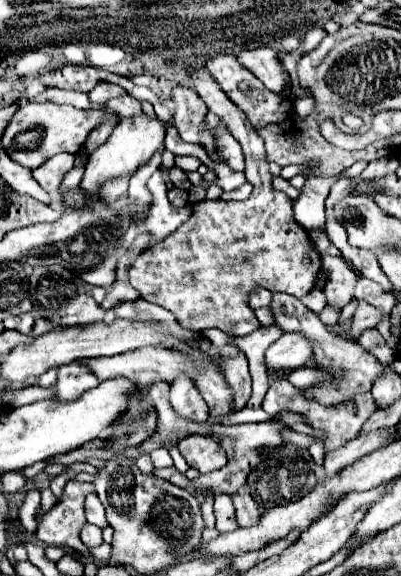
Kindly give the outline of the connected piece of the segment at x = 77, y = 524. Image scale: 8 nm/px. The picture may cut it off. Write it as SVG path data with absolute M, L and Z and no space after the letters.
M68 481L60 501L42 517L38 525L38 539L46 545L56 547L70 547L82 557L88 557L90 551L80 541L80 531L86 523L84 517L84 499L86 495L94 493L92 483L76 483Z

